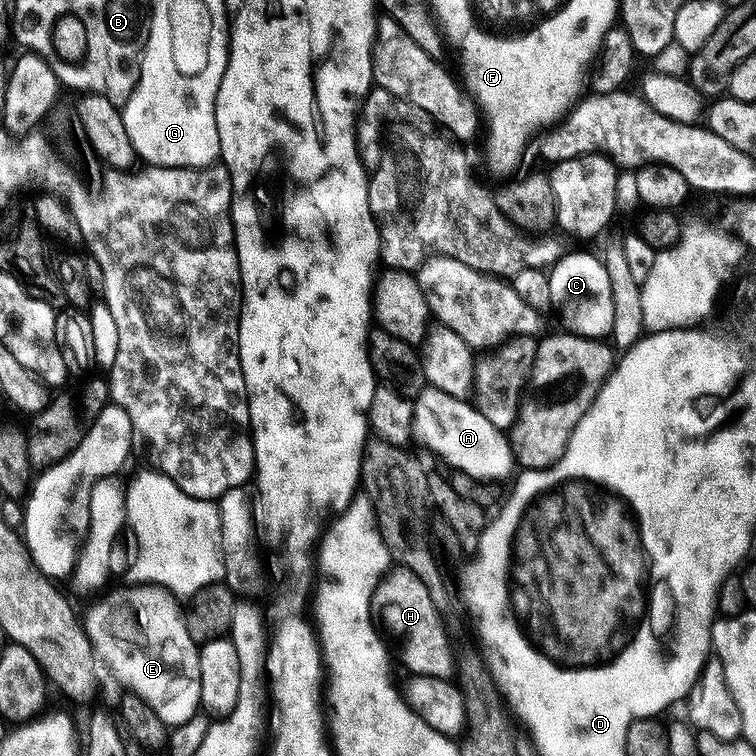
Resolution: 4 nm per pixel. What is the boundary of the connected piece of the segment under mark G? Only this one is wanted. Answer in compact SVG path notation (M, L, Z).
M227 17L215 20L214 42L211 43L210 52L216 56L208 72L197 76L196 79L189 81L187 78L175 76L169 59L152 60L149 64L147 61L147 78L141 79L140 83L134 86L130 98L122 105L126 134L130 134L130 142L134 146L136 155L141 161L145 160L143 162L145 165L157 168L204 168L207 164L214 164L220 160L220 143L216 125L216 95L218 86L222 82L222 74L226 74L228 65L229 28L230 22Z

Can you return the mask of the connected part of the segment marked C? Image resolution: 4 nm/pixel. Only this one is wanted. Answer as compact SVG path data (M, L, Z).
M565 251L548 272L550 298L554 312L560 315L565 329L574 336L604 338L612 330L612 296L606 290L604 261L588 252Z

